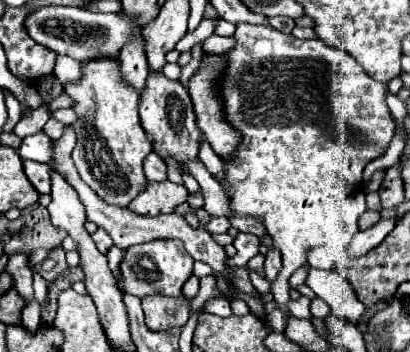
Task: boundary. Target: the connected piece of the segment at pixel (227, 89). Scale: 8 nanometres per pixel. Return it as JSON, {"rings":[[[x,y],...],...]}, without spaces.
{"rings":[[[248,23],[236,25],[236,35],[234,35],[234,39],[236,39],[236,47],[234,47],[230,53],[224,55],[226,61],[228,61],[228,65],[226,65],[222,83],[220,83],[220,85],[222,85],[220,91],[222,91],[224,111],[226,111],[228,121],[230,121],[236,129],[240,129],[240,133],[242,133],[242,145],[240,145],[240,149],[232,155],[230,161],[224,161],[224,163],[226,163],[226,181],[220,181],[220,183],[224,185],[226,193],[230,195],[232,211],[234,211],[236,215],[240,215],[240,217],[244,217],[244,215],[254,215],[254,217],[262,219],[264,225],[266,225],[266,229],[268,229],[268,233],[270,233],[270,237],[274,239],[274,247],[278,247],[280,253],[282,253],[284,267],[280,269],[278,277],[272,281],[272,295],[274,295],[274,301],[278,303],[278,307],[266,315],[268,325],[270,325],[274,331],[282,333],[284,327],[286,327],[286,321],[288,321],[288,317],[290,317],[290,313],[286,313],[286,309],[284,309],[284,305],[286,305],[288,299],[290,299],[290,295],[288,295],[288,291],[290,291],[290,287],[288,287],[290,275],[292,275],[296,269],[300,269],[300,267],[304,267],[304,265],[308,263],[306,255],[308,255],[310,249],[320,247],[320,245],[330,245],[330,243],[332,243],[332,245],[334,245],[334,243],[344,243],[344,241],[352,239],[350,235],[340,235],[338,229],[332,229],[332,227],[328,227],[328,225],[330,225],[330,223],[334,225],[334,221],[338,219],[338,203],[344,201],[346,197],[350,197],[352,193],[356,193],[356,191],[360,189],[364,167],[366,167],[372,159],[376,159],[376,157],[380,157],[380,155],[386,153],[386,149],[388,149],[388,145],[390,145],[390,141],[392,141],[392,137],[394,137],[394,121],[392,121],[392,113],[390,113],[390,109],[388,109],[388,105],[386,105],[386,85],[380,83],[380,81],[374,81],[372,77],[368,77],[368,73],[364,73],[364,69],[360,69],[360,65],[354,61],[354,57],[350,57],[350,55],[344,53],[342,49],[332,49],[330,45],[324,45],[324,41],[320,41],[320,39],[302,41],[302,39],[296,39],[296,37],[292,37],[292,35],[280,33],[280,31],[276,31],[276,29],[270,29],[270,27],[264,27],[264,25],[248,25]]]}

